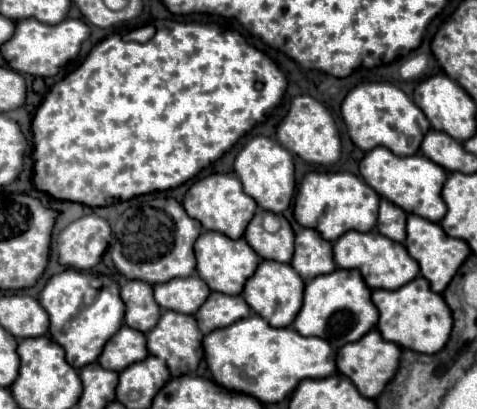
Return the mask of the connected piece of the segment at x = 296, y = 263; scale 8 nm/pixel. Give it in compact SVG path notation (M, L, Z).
M303 228L295 236L295 256L291 260L291 266L303 280L331 274L337 268L331 242L325 240L317 230Z

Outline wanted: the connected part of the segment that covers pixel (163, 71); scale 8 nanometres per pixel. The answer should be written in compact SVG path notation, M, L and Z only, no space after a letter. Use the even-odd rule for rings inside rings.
M175 22L171 28L161 28L157 34L145 42L125 42L119 34L113 34L105 40L101 40L85 58L85 62L73 70L69 76L65 76L61 82L57 82L43 104L37 108L37 114L33 118L33 158L35 158L35 176L33 182L39 190L51 194L53 198L59 200L69 200L69 202L79 202L85 206L111 206L121 200L129 200L133 196L149 194L149 192L161 192L161 190L171 190L193 176L197 176L203 168L219 160L241 136L245 136L255 124L263 122L279 104L287 88L287 78L285 72L261 50L255 46L249 46L243 36L233 30L225 28L219 24L205 24L205 22Z

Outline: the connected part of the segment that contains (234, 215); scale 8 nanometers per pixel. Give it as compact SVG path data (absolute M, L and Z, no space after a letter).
M211 174L201 180L197 180L185 194L183 206L191 218L199 220L205 230L215 230L221 234L227 234L229 238L241 238L249 220L253 218L257 210L257 202L245 194L243 184L239 178L229 176L229 174Z

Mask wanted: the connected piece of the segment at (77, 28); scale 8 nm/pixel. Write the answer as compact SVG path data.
M25 18L17 22L15 34L9 42L1 46L1 54L13 70L19 70L23 74L33 74L33 76L43 76L43 78L57 76L71 60L79 56L81 44L87 36L89 36L89 26L83 20L67 18L55 26L49 26L35 18Z

